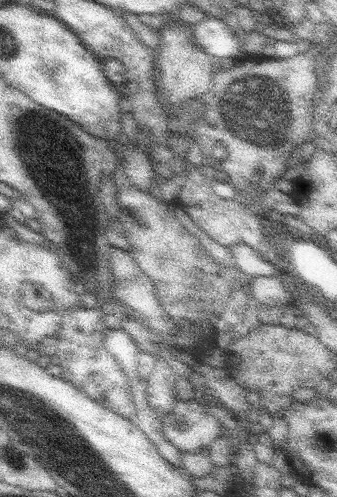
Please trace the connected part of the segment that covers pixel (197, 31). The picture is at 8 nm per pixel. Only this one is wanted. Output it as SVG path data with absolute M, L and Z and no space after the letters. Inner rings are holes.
M202 19L194 25L194 43L198 43L208 55L220 59L248 59L246 49L242 51L242 43L238 43L232 27L228 27L222 19Z

